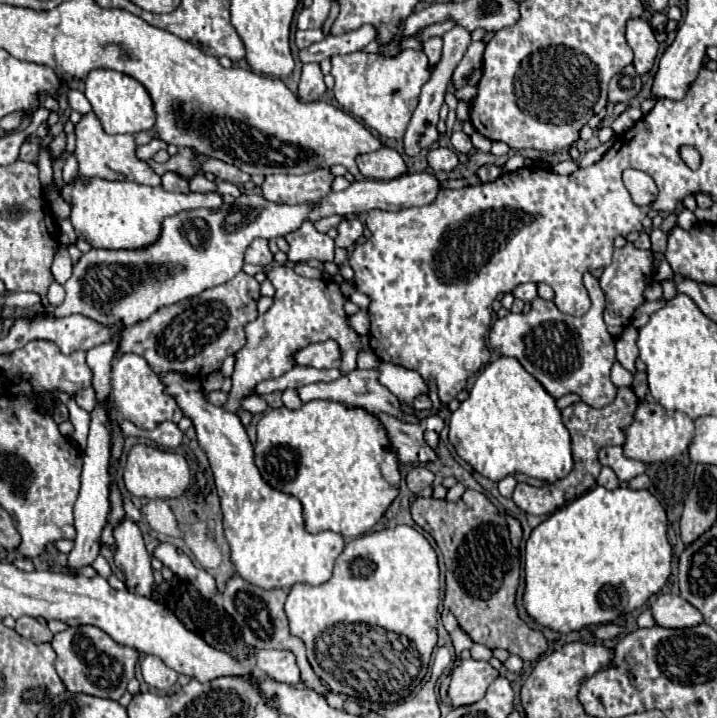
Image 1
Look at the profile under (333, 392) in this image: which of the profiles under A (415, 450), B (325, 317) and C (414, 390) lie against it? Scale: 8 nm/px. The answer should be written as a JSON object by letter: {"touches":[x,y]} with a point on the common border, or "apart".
{"A":{"touches":[396,417]},"B":{"touches":[349,372]},"C":{"touches":[388,389]}}

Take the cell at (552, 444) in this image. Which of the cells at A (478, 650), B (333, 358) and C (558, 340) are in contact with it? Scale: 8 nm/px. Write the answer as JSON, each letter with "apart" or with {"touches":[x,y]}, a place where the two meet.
{"A":"apart","B":"apart","C":{"touches":[531,375]}}

